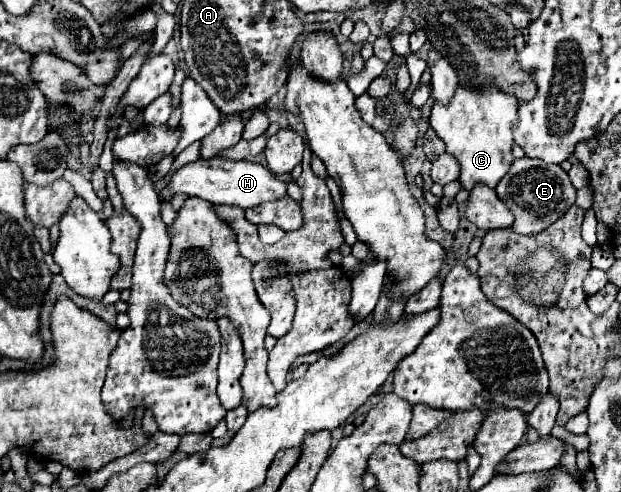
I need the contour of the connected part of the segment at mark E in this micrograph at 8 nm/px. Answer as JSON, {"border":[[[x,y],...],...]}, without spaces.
{"border":[[[516,159],[508,175],[498,183],[496,187],[498,197],[510,207],[516,221],[510,229],[522,235],[534,235],[544,231],[548,225],[552,225],[556,219],[568,211],[568,207],[576,201],[576,189],[570,183],[570,177],[566,171],[562,171],[560,165],[550,165],[540,159]]]}

